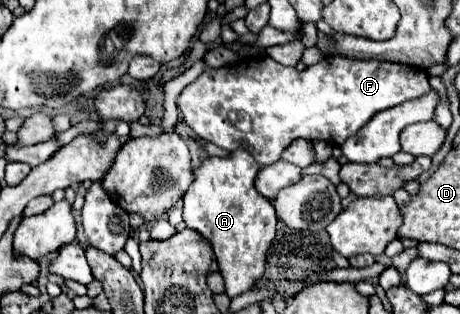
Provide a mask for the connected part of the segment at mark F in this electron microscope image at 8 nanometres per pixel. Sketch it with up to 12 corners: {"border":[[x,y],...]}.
{"border":[[272,57],[206,69],[188,127],[272,165],[430,93],[404,63]]}

